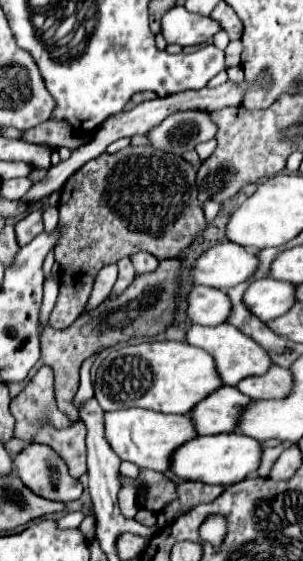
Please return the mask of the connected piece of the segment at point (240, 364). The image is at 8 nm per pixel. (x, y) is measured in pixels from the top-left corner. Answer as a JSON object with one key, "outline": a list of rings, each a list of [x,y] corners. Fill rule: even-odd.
{"outline":[[[227,322],[219,324],[215,328],[193,324],[191,330],[187,332],[187,342],[207,350],[215,358],[217,370],[219,370],[219,374],[223,378],[223,384],[227,384],[227,386],[237,386],[237,382],[247,378],[247,376],[263,376],[273,366],[271,354],[267,354],[263,350],[263,346],[259,346],[255,340],[247,338],[247,334],[235,330],[235,326],[231,326]]]}

